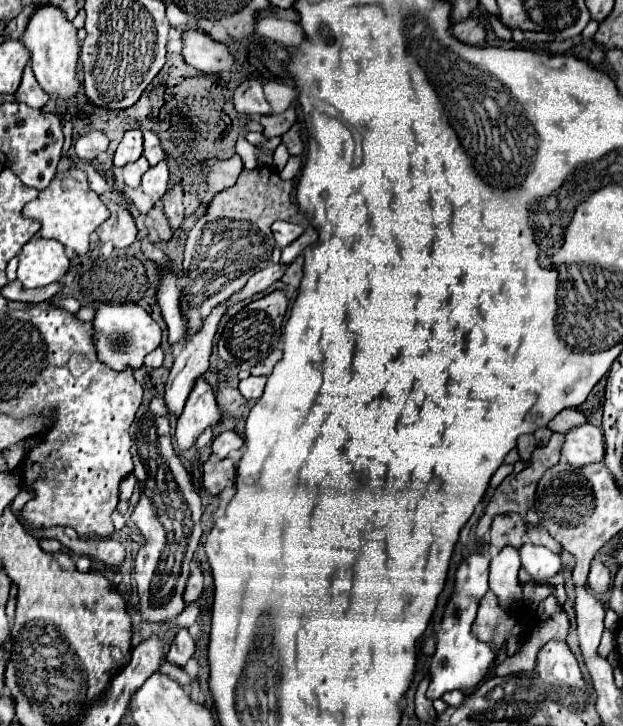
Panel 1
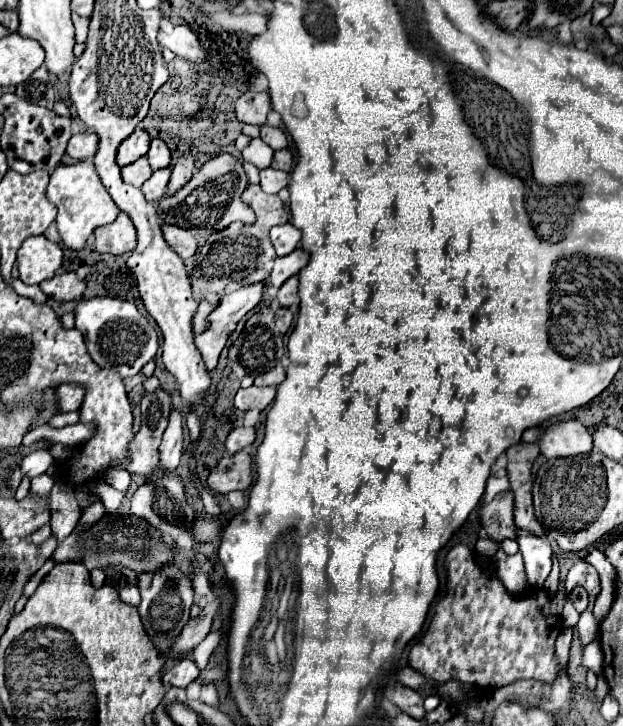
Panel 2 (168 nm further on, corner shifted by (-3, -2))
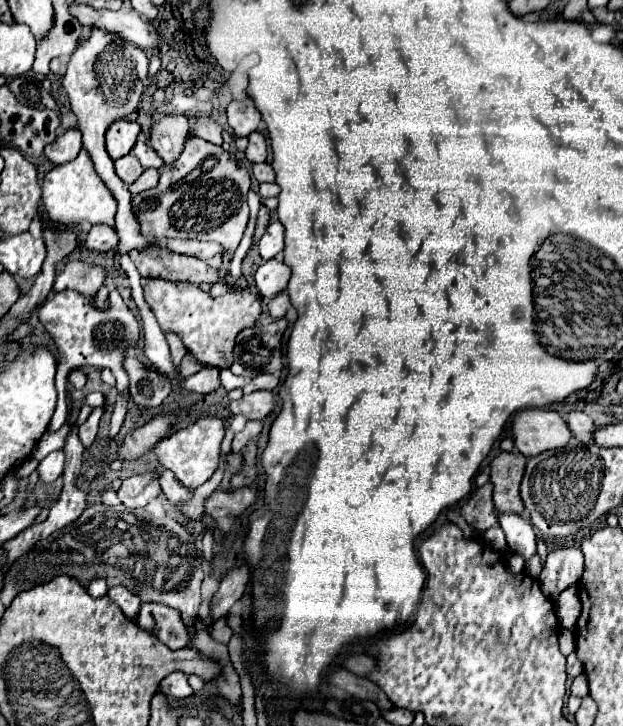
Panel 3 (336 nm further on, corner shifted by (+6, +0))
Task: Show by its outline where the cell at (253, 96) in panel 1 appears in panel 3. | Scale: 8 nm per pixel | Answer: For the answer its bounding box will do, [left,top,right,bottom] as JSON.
[227,97,261,137]

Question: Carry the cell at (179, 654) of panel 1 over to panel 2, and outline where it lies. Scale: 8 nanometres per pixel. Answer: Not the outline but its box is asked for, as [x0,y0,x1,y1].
[164,659,198,689]

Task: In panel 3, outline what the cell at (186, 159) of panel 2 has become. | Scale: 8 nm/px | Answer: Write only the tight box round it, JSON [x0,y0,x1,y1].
[149,117,189,167]

